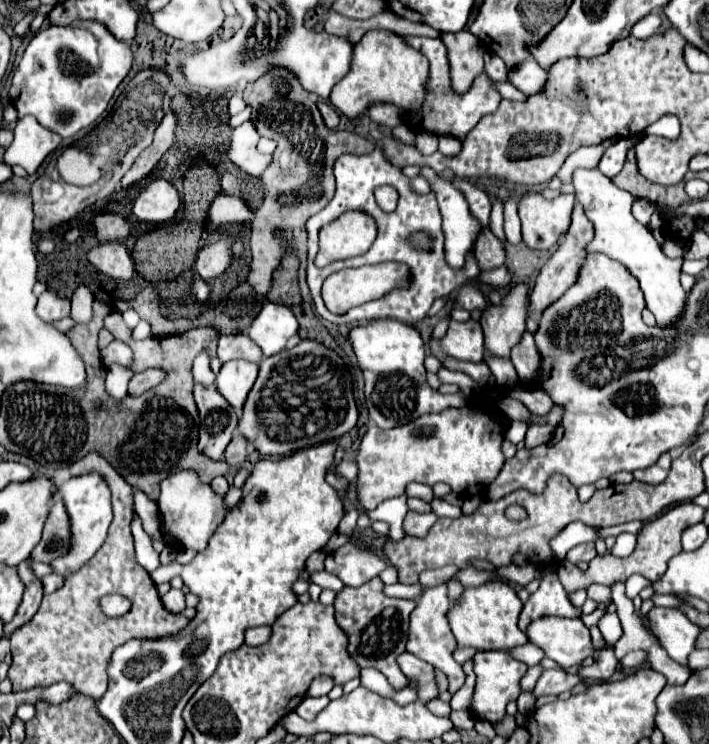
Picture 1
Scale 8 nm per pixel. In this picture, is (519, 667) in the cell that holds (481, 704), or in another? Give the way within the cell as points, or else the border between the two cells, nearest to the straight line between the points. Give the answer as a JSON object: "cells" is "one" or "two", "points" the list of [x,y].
{"cells":"one","points":[[494,682]]}

